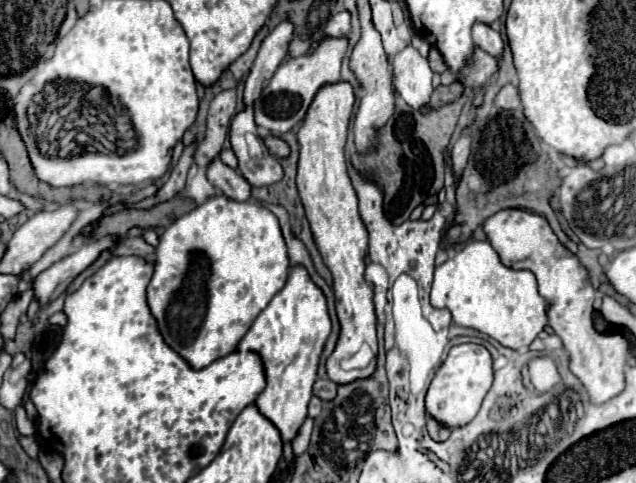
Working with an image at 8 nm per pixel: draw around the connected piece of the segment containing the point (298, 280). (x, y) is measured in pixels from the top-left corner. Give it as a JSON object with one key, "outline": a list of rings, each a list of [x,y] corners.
{"outline":[[[304,265],[290,269],[286,285],[274,295],[268,307],[254,319],[238,349],[256,351],[264,359],[266,389],[258,395],[256,405],[282,433],[284,441],[292,441],[306,419],[306,407],[312,397],[318,361],[326,339],[332,331],[332,321],[322,289],[310,279]]]}

